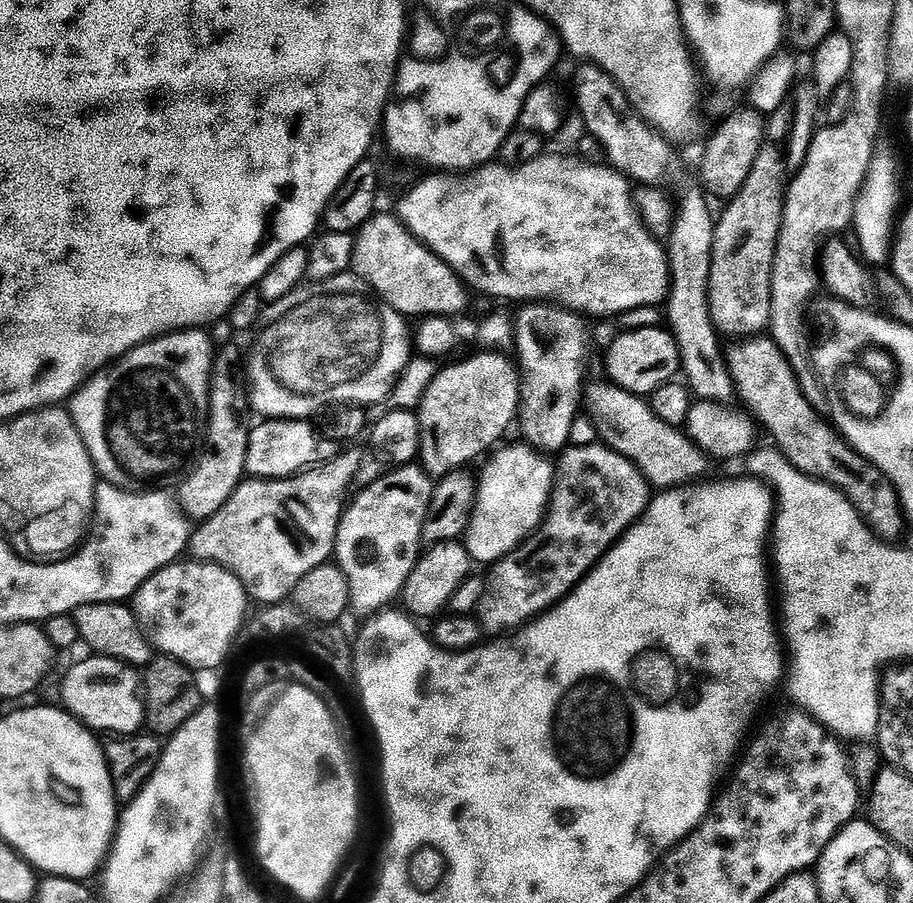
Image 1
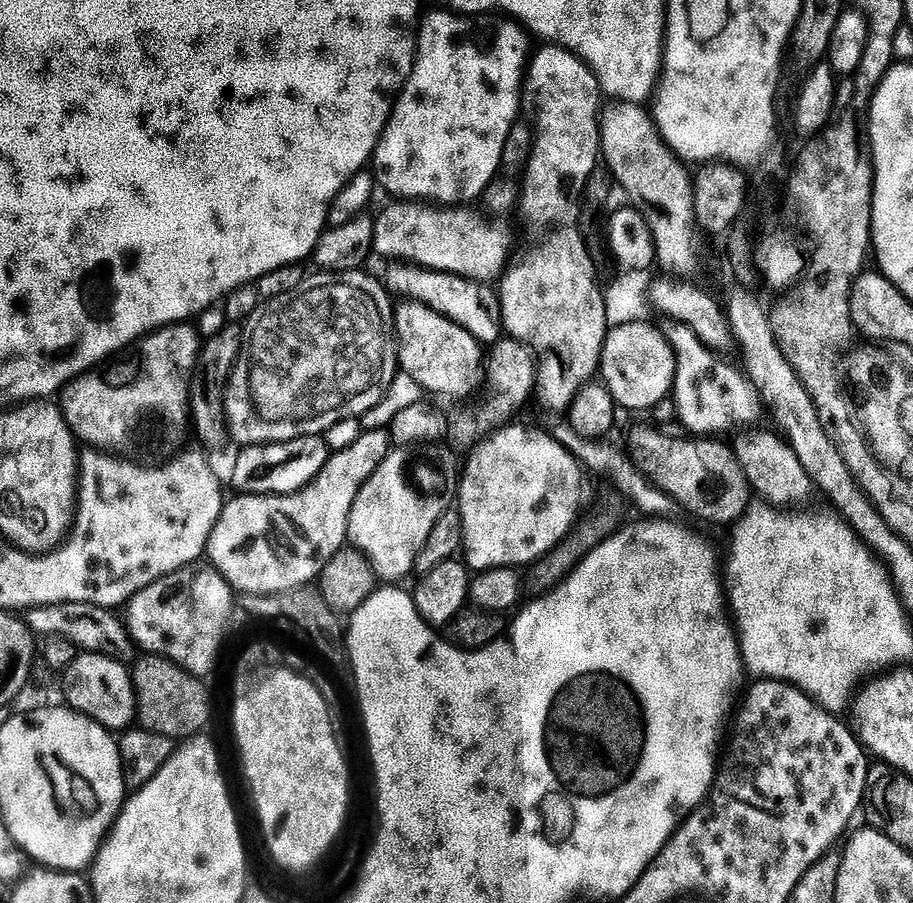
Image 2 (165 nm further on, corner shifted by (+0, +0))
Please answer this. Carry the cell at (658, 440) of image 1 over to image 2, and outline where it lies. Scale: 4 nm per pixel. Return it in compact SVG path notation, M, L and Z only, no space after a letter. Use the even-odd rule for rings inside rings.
M636 428L628 436L631 460L653 485L676 500L685 513L693 512L698 519L709 520L712 524L735 525L754 496L735 451L729 445L727 448L719 444L716 438L686 439Z

